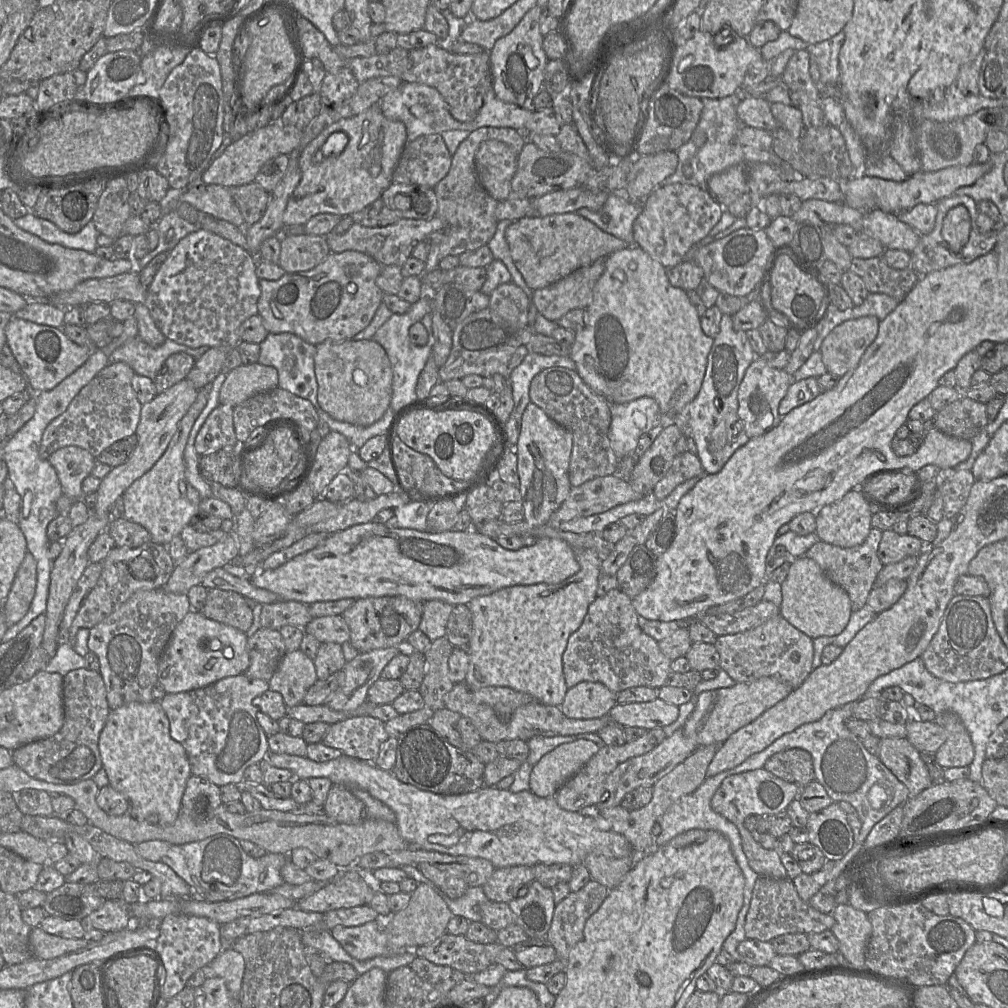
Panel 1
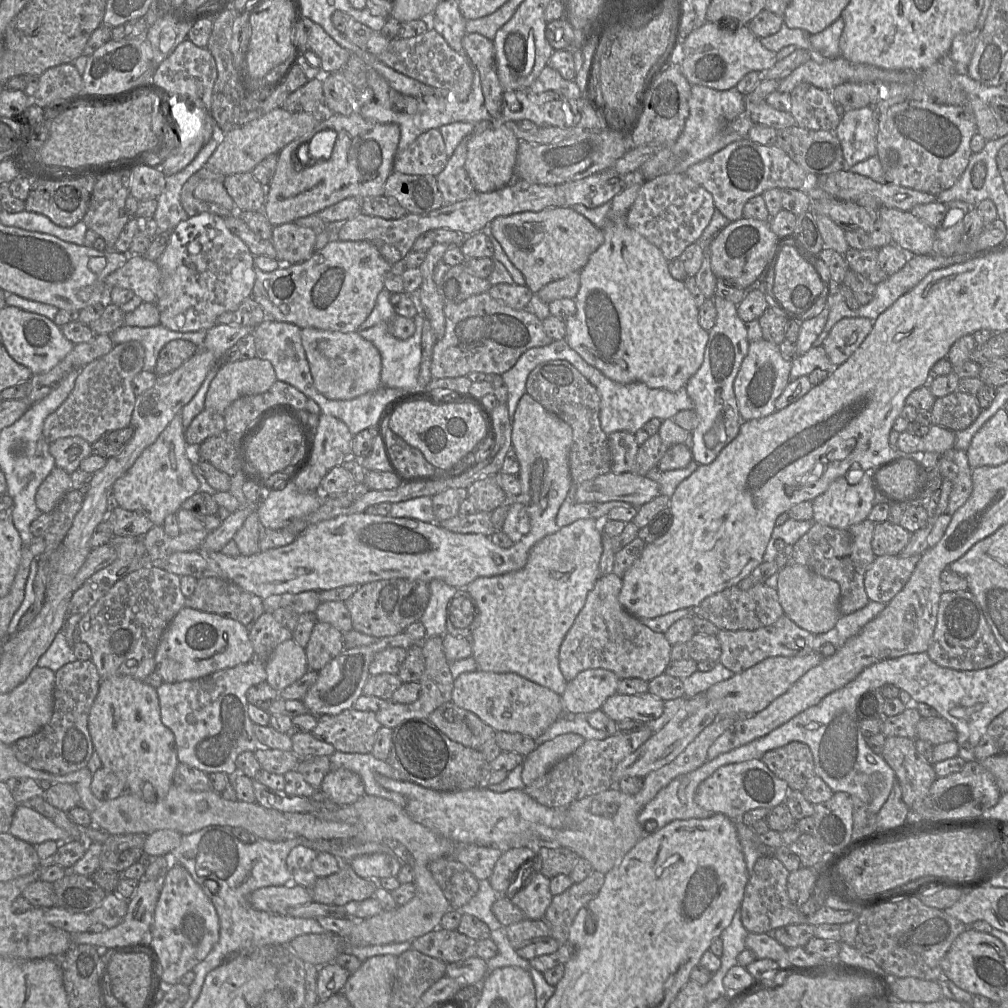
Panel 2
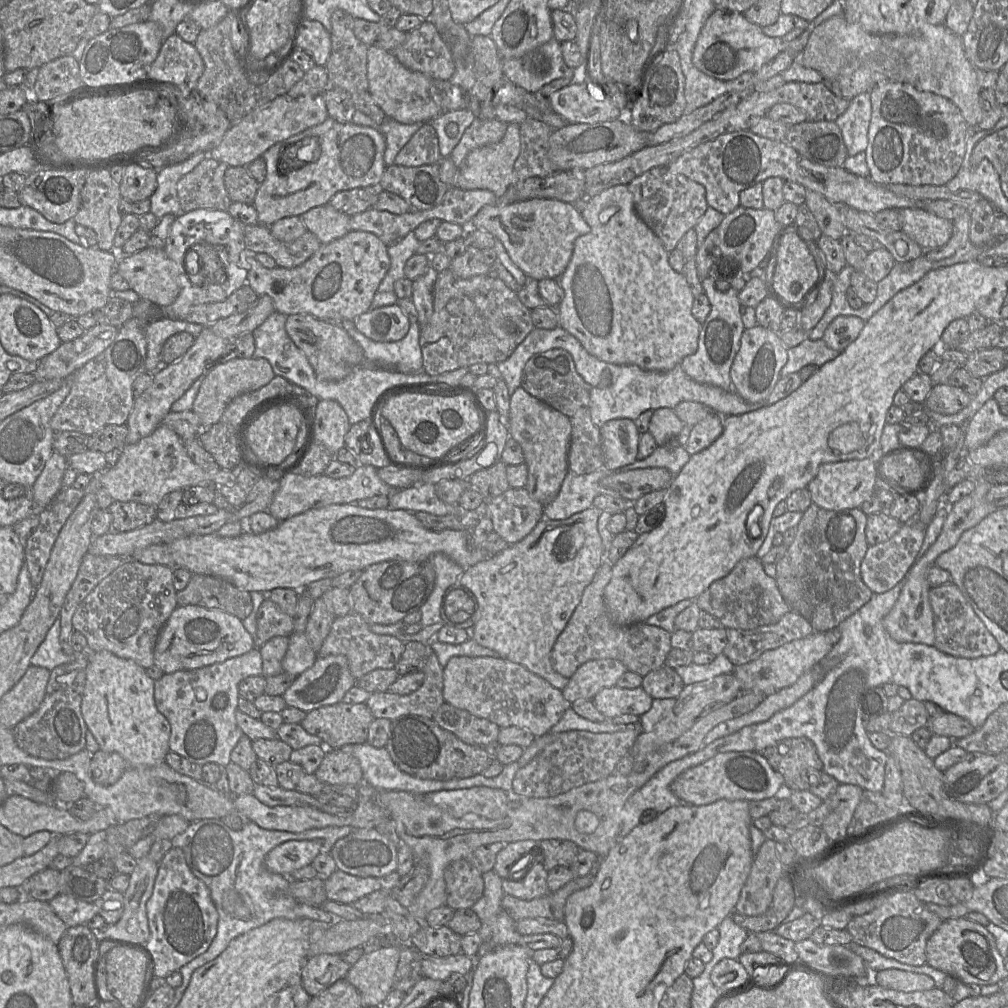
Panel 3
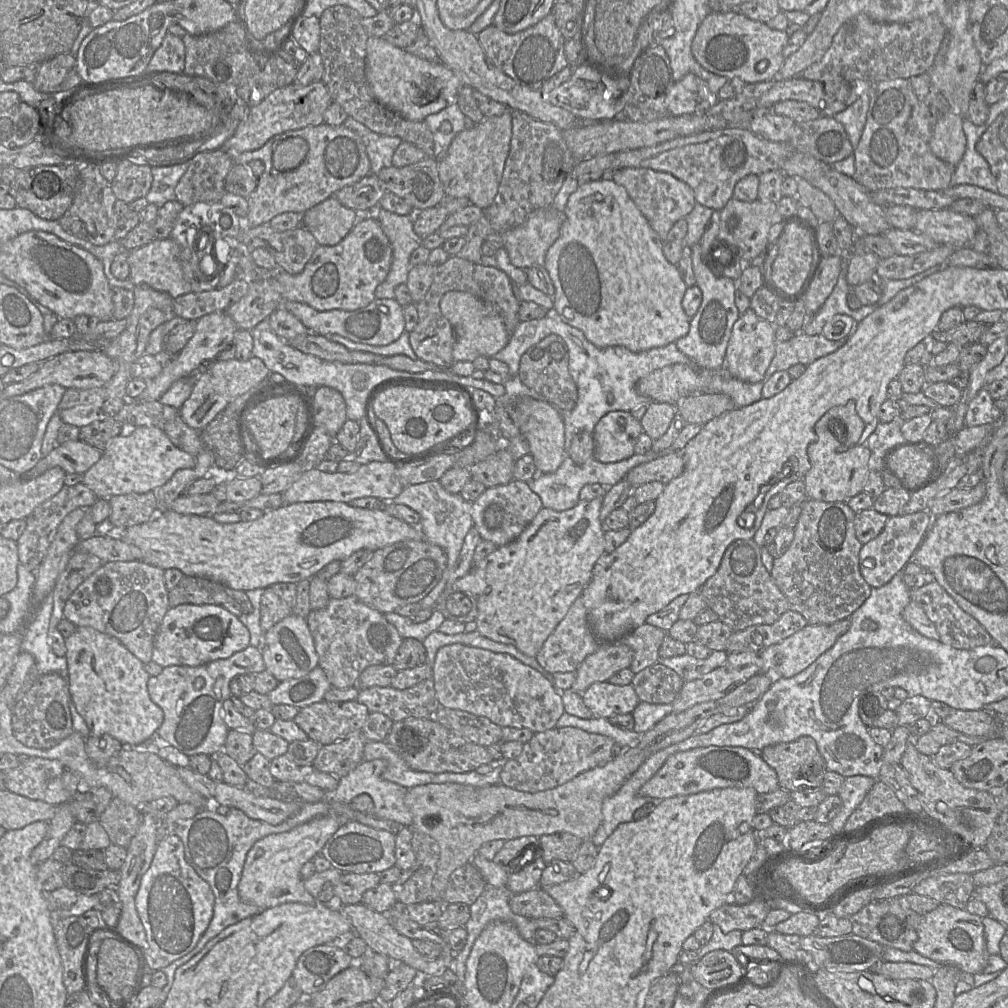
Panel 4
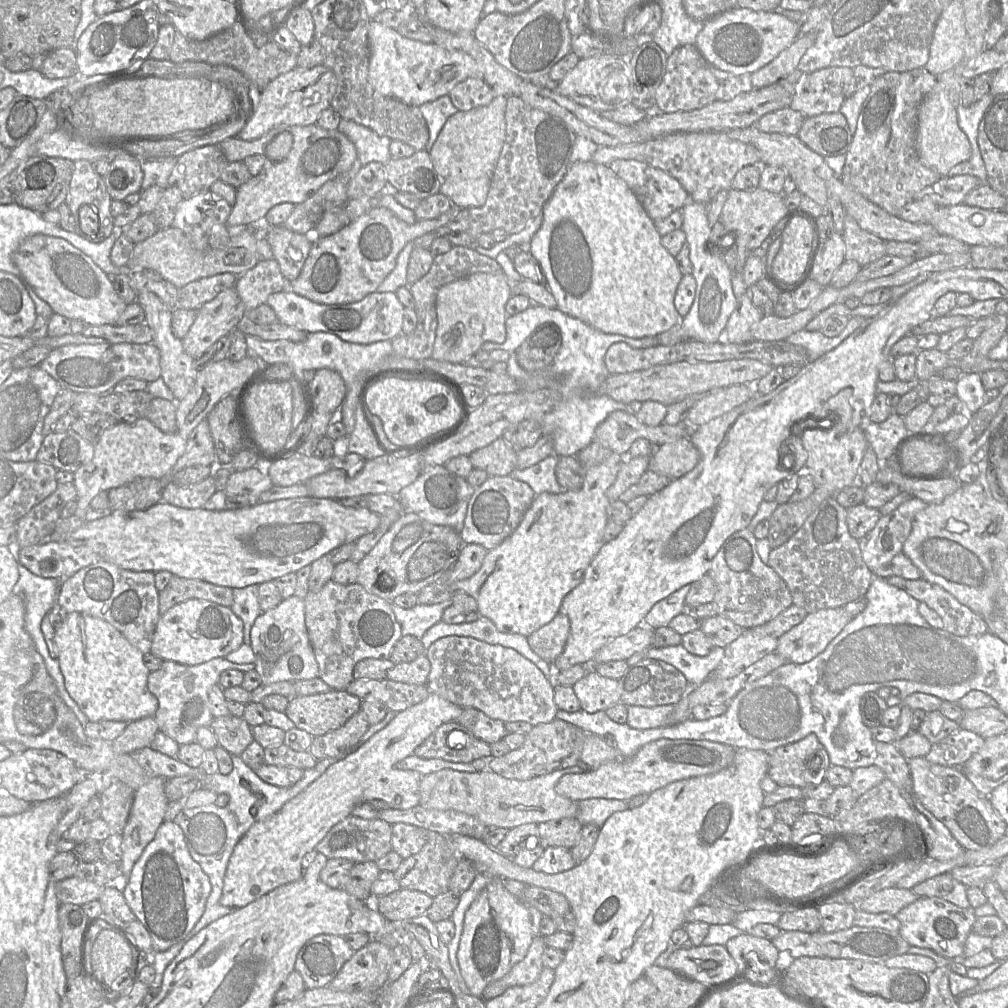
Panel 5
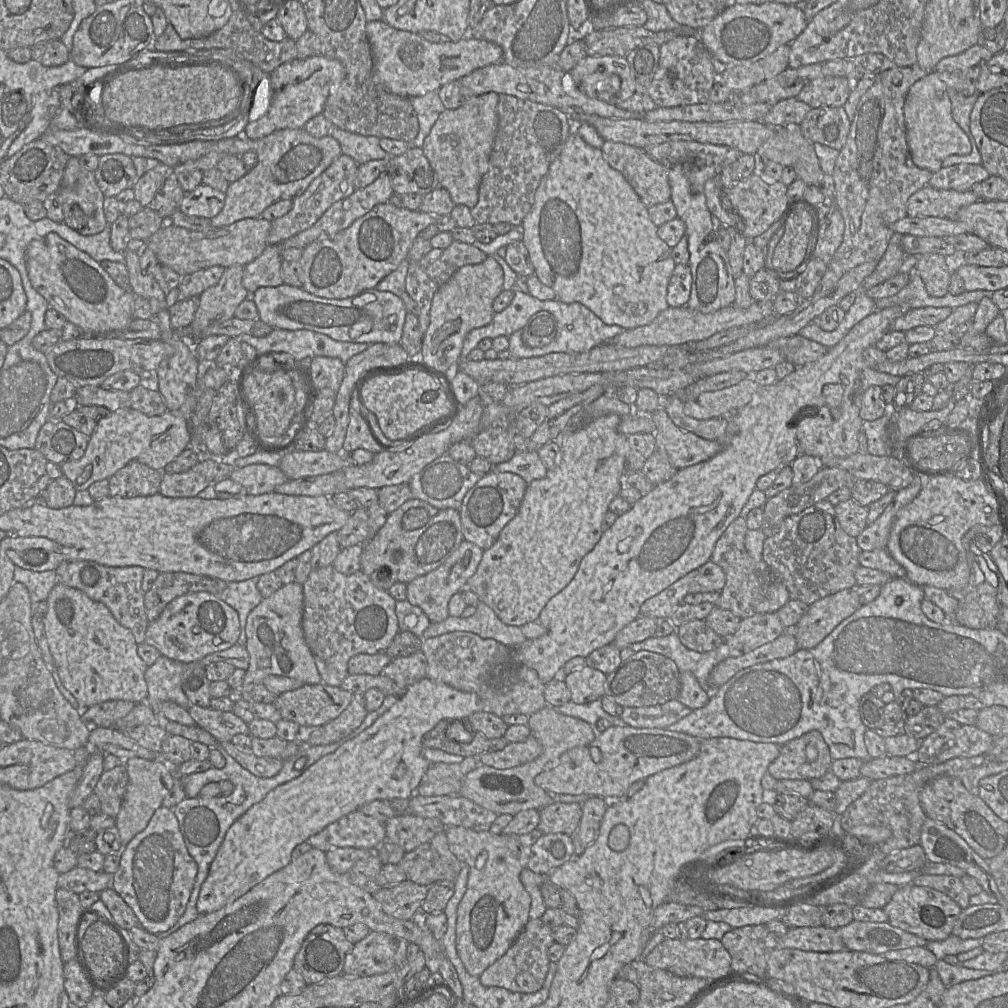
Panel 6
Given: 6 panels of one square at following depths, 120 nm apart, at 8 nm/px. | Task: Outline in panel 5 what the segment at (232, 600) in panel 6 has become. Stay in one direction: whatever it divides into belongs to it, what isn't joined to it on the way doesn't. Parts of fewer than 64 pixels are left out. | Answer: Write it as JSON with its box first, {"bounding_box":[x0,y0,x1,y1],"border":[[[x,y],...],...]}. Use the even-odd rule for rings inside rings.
{"bounding_box":[231,585,262,647],"border":[[[259,585],[233,588],[231,611],[241,619],[244,629],[244,644],[251,647],[250,631],[256,618],[262,613],[259,605]]]}

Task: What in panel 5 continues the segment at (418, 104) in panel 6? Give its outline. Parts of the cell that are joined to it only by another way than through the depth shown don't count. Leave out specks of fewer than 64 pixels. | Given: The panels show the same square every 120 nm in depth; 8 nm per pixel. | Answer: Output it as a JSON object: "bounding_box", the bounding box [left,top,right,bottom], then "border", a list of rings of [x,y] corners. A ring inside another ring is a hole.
{"bounding_box":[419,95,458,153],"border":[[[448,95],[441,96],[432,102],[424,103],[419,106],[419,109],[428,126],[429,139],[425,151],[429,153],[446,120],[458,110]]]}

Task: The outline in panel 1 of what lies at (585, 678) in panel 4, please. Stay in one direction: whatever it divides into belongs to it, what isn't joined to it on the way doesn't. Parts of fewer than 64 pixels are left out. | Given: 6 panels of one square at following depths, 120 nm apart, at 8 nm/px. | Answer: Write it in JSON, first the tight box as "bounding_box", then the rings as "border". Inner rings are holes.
{"bounding_box":[559,681,616,719],"border":[[[583,681],[568,688],[559,708],[568,718],[597,719],[607,716],[616,704],[616,694],[604,684]]]}

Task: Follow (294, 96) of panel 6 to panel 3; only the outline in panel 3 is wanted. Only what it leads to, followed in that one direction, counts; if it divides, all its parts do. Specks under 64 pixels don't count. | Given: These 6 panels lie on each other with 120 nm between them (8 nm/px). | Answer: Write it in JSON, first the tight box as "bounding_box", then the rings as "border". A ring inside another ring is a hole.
{"bounding_box":[209,94,328,166],"border":[[[287,94],[276,97],[260,106],[237,123],[233,123],[218,145],[209,151],[209,157],[228,166],[244,166],[257,158],[274,144],[324,122],[328,117],[322,94],[291,98]]]}

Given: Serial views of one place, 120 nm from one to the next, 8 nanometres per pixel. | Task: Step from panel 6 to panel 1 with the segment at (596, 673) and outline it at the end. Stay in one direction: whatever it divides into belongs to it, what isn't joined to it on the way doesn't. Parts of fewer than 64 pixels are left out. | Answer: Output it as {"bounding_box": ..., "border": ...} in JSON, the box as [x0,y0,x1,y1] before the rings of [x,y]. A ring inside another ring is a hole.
{"bounding_box":[608,698,679,730],"border":[[[659,698],[641,703],[617,703],[608,716],[620,727],[639,727],[646,730],[663,728],[675,722],[679,707]]]}

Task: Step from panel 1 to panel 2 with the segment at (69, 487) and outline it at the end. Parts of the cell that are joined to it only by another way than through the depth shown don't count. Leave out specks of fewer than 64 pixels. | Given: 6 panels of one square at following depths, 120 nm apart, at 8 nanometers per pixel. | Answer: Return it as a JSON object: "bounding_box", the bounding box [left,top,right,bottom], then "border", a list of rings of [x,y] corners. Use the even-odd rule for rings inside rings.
{"bounding_box":[49,436,92,475],"border":[[[77,436],[57,439],[50,444],[49,451],[55,459],[55,465],[69,475],[92,454],[91,444]]]}

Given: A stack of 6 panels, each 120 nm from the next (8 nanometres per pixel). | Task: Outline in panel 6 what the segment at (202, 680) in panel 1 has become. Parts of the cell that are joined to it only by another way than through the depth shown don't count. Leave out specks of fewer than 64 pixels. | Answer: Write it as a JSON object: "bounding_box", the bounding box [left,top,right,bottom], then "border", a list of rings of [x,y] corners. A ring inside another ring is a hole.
{"bounding_box":[145,591,240,663],"border":[[[203,591],[182,595],[167,604],[161,615],[149,623],[145,642],[163,656],[191,663],[232,647],[237,643],[239,634],[240,619],[237,611],[217,596]]]}

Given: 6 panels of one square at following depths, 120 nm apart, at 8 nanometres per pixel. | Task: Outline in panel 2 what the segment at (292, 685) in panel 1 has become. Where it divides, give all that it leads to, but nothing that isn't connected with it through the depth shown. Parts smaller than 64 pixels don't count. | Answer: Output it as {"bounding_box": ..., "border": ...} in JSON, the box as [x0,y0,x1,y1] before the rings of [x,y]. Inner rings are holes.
{"bounding_box":[265,638,309,693],"border":[[[293,638],[286,640],[272,652],[265,668],[266,682],[280,693],[309,670],[305,649]]]}

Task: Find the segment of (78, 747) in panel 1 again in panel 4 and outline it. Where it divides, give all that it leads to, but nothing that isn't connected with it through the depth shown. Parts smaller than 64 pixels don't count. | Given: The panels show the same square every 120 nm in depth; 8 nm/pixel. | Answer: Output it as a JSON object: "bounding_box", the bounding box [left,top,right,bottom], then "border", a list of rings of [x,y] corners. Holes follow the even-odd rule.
{"bounding_box":[12,673,75,750],"border":[[[57,673],[40,676],[13,709],[12,729],[15,738],[27,747],[43,750],[59,744],[75,731],[70,701],[69,684],[65,678]]]}

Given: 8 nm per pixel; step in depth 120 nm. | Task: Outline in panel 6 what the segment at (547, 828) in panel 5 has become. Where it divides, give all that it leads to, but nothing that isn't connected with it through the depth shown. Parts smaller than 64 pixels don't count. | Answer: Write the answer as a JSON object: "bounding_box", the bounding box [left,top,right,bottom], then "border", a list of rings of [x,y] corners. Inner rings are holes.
{"bounding_box":[538,802,582,836],"border":[[[554,802],[540,810],[538,829],[542,834],[564,833],[572,836],[582,817],[580,803]]]}

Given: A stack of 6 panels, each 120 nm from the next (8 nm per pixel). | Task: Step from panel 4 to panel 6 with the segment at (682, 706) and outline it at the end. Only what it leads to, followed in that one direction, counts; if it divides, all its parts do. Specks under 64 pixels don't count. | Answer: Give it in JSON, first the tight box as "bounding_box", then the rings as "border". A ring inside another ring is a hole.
{"bounding_box":[724,612,785,656],"border":[[[777,612],[756,614],[741,620],[737,631],[724,639],[729,647],[729,656],[746,654],[768,642],[775,640],[785,631]]]}

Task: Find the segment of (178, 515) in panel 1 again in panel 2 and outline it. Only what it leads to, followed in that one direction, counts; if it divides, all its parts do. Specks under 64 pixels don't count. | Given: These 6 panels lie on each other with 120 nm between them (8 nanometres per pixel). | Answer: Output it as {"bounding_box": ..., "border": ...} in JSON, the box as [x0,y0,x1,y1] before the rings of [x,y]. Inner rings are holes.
{"bounding_box":[112,413,199,526],"border":[[[181,413],[169,423],[157,440],[147,447],[134,465],[112,487],[119,507],[146,516],[154,526],[161,526],[166,516],[177,513],[183,502],[199,491],[199,481],[187,454]]]}

